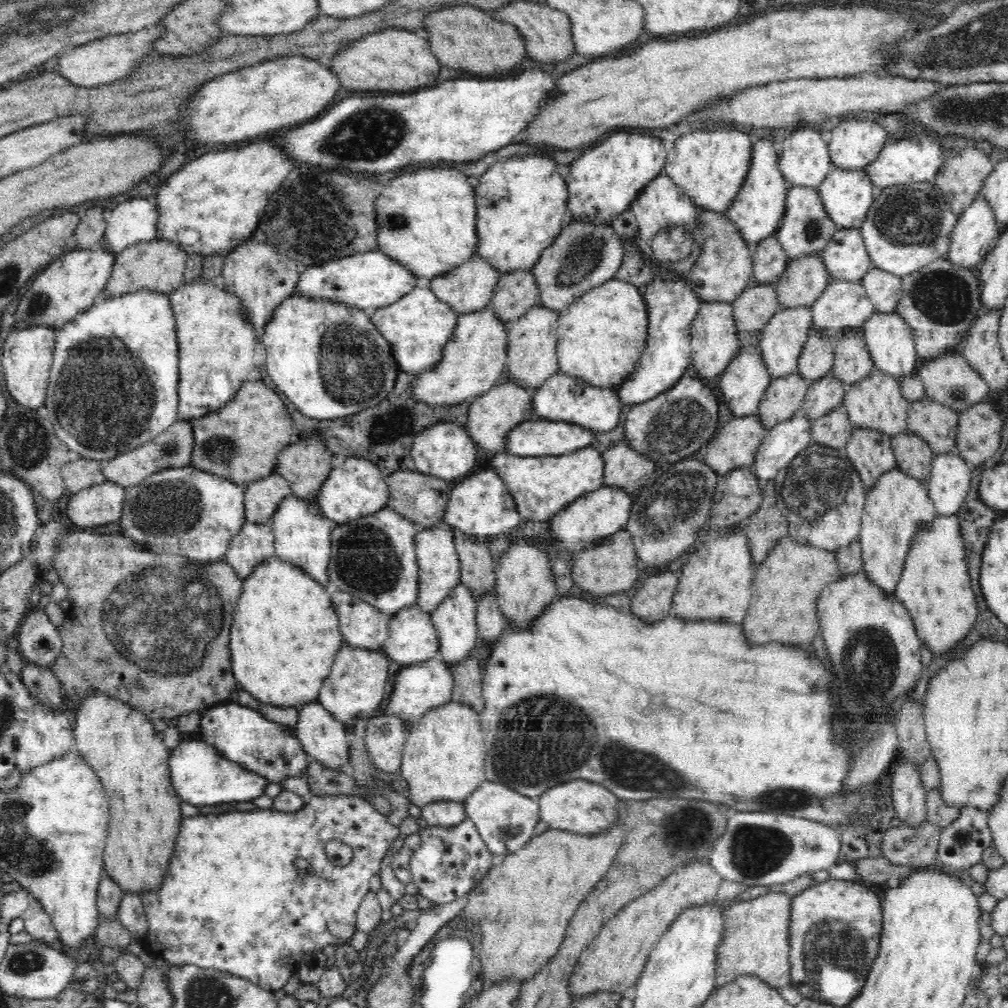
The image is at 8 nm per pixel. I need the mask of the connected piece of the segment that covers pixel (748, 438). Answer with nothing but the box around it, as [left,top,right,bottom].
[700,415,769,476]

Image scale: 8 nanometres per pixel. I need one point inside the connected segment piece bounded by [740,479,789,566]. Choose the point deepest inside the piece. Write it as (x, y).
(766, 526)

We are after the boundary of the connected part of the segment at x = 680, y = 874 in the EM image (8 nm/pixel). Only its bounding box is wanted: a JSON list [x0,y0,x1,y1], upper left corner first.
[569,860,722,998]

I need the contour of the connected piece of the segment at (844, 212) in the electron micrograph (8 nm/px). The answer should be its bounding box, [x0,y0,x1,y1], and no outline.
[817,167,874,228]

